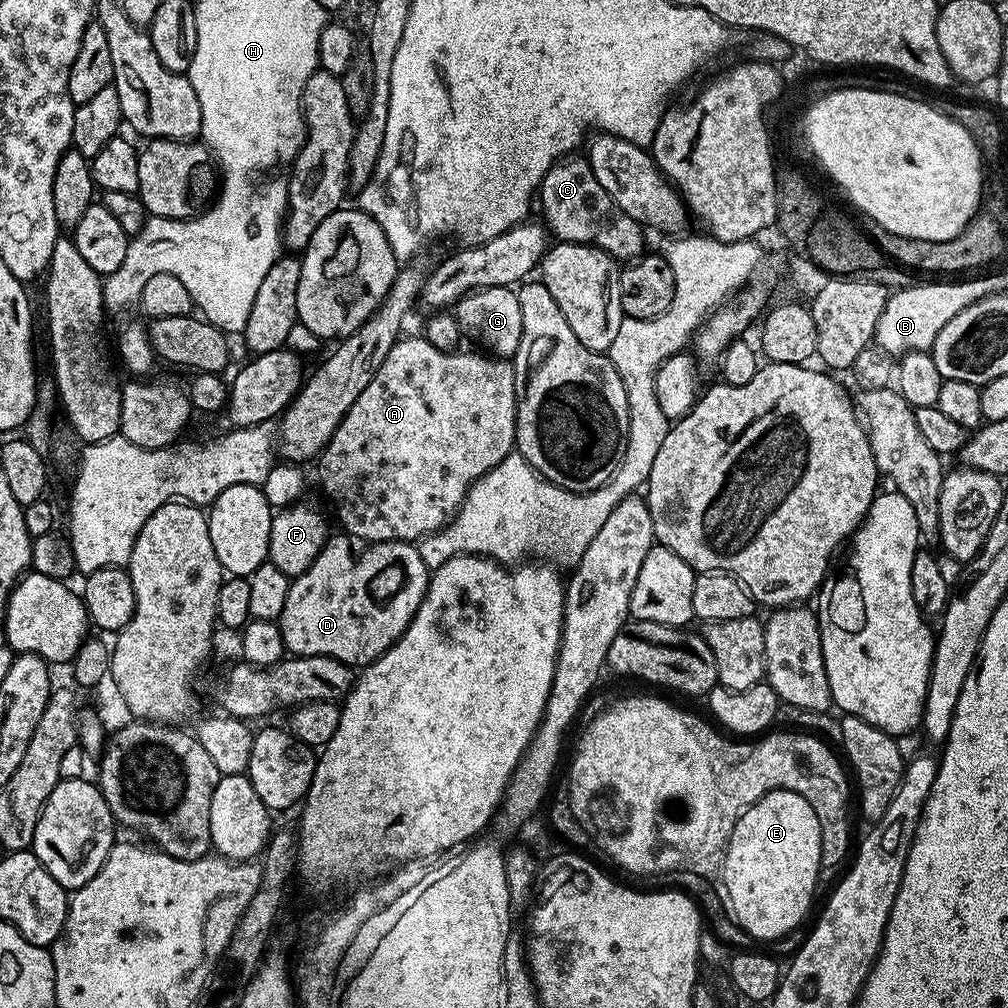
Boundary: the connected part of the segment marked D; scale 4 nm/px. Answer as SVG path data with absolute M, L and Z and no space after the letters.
M339 534L340 536L328 538L324 542L324 546L314 558L312 564L300 576L295 577L289 583L288 593L286 594L286 602L284 608L278 617L280 626L280 634L284 639L284 647L291 655L294 656L329 656L334 660L341 660L343 664L349 666L367 666L372 661L377 660L381 654L389 648L395 640L408 629L410 622L414 618L414 614L418 610L418 606L422 602L422 598L428 589L428 578L430 569L422 562L420 557L420 549L415 543L406 540L387 540L386 542L378 542L377 544L368 542L363 546L358 546L357 541L347 534Z

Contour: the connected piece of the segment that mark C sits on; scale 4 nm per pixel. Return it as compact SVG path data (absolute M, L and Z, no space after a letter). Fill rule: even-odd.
M583 155L563 156L545 174L538 189L538 208L544 211L543 223L557 241L566 244L589 244L602 250L617 262L631 262L645 251L645 229L637 220L630 218L630 214L626 214L626 210L622 210L622 206L618 206L618 202L614 202L614 198L610 198L610 194L606 194L606 190L602 190L602 186L598 186L598 182L594 178L594 170L588 165L588 161Z

